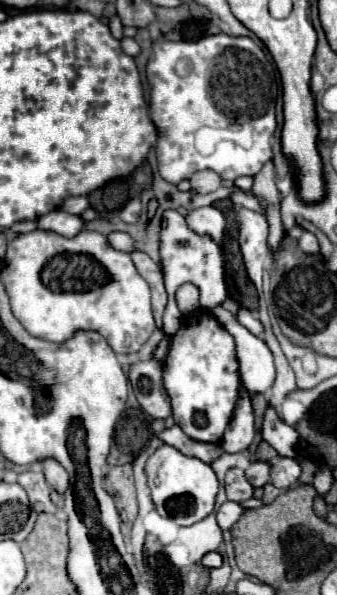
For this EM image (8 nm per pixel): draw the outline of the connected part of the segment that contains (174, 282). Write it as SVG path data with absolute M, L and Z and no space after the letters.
M165 210L165 212L163 212L159 254L161 254L161 264L163 264L163 274L165 274L165 288L168 294L168 303L163 315L163 331L166 336L173 336L181 327L183 319L183 314L177 307L175 300L175 292L181 284L185 284L185 282L195 284L195 286L199 288L199 292L201 292L201 306L207 308L207 310L217 308L217 306L227 298L225 276L223 276L223 256L221 256L221 248L219 248L219 244L217 244L211 236L201 236L201 234L193 232L193 230L185 224L185 218L183 218L177 210Z

